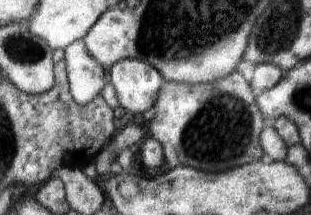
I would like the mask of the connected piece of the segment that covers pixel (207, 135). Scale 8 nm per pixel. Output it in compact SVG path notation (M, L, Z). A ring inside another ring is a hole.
M240 70L208 84L164 81L158 92L154 118L146 128L162 144L168 168L189 166L204 172L224 172L266 159L260 144L264 117L248 81Z

